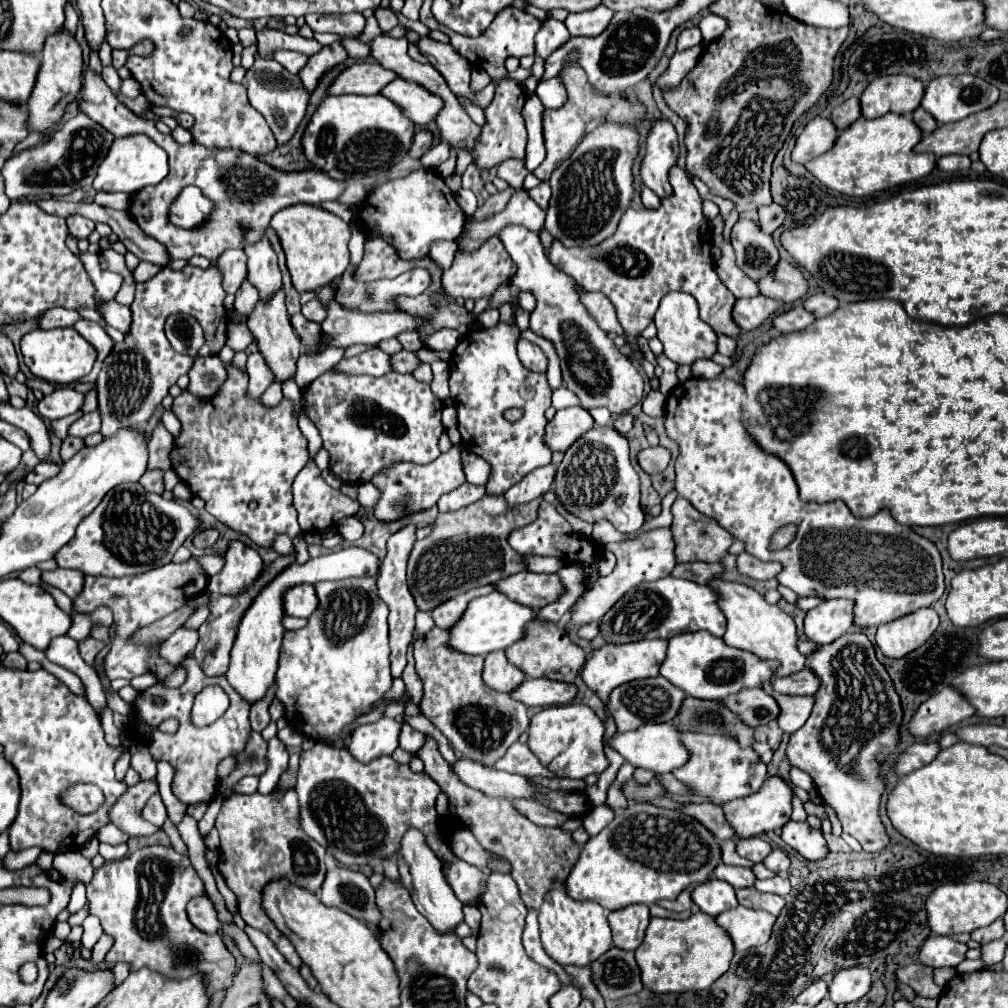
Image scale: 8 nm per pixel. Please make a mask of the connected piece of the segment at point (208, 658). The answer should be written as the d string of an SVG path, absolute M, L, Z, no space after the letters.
M282 555L280 559L276 559L272 565L264 567L260 579L248 587L246 593L240 593L240 595L220 595L220 597L212 597L208 601L208 609L210 609L210 617L208 621L204 621L200 627L198 627L198 635L200 635L200 641L194 649L194 657L200 665L200 669L206 673L206 675L222 675L228 671L228 661L230 661L230 649L232 649L232 643L236 639L236 625L240 623L240 617L244 615L244 611L250 607L252 599L256 597L256 593L266 587L282 569L286 569L290 563L294 561L292 555Z

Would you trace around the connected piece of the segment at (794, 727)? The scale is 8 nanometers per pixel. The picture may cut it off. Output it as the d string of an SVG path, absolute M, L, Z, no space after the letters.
M766 681L761 686L764 691L772 695L778 705L780 705L780 717L778 717L778 727L784 733L794 733L798 731L804 721L808 719L810 711L812 711L812 703L814 697L794 697L794 695L778 695L778 692L772 689L771 681Z

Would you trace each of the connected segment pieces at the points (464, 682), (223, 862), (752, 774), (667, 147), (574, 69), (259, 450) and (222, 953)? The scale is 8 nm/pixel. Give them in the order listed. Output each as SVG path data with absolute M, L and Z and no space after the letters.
M434 627L426 635L418 637L414 645L416 671L424 683L424 699L420 703L422 713L466 759L492 765L506 753L506 749L520 737L520 733L528 729L528 707L524 703L516 703L510 699L510 695L492 691L484 685L484 657L460 655L460 651L452 651L446 641L448 631Z
M288 791L280 801L276 801L272 795L260 795L260 793L230 795L222 801L220 813L214 823L214 827L220 833L218 869L224 875L228 887L240 901L242 919L250 927L264 931L272 939L276 949L284 955L284 959L296 969L300 969L302 961L296 955L292 943L276 929L276 925L262 911L260 897L262 897L262 887L278 877L288 877L296 885L314 893L320 889L324 881L326 849L308 839L304 831L300 831L298 809L300 805L294 791Z
M682 733L680 743L688 749L690 757L684 763L684 767L678 767L676 771L672 771L672 775L678 781L682 781L692 795L708 797L714 805L722 807L732 799L748 797L756 793L766 779L766 765L752 751L752 747L740 749L740 745L730 737L706 733Z
M654 119L646 137L646 153L642 157L640 177L658 197L672 195L668 183L668 169L676 165L678 157L678 135L670 121Z
M568 61L564 71L560 71L558 79L566 87L568 101L558 109L544 109L544 115L542 115L546 159L534 169L534 175L542 181L548 181L548 177L556 169L556 165L566 161L572 155L572 151L578 147L578 143L584 139L584 135L588 135L592 129L596 129L600 121L622 121L622 123L630 123L632 127L636 127L636 121L646 115L644 105L636 105L636 103L628 101L626 97L608 97L606 99L602 95L596 95L584 75L584 69L576 61L572 61L572 63Z
M232 361L224 363L224 367L228 377L212 397L196 397L188 389L174 397L172 413L180 419L182 429L174 437L170 453L172 469L180 481L188 485L192 495L206 503L206 511L222 525L250 537L258 547L270 549L278 535L296 537L300 533L296 509L292 505L292 481L310 461L308 439L298 429L290 399L282 399L276 407L266 407L260 399L248 397L248 375L244 371L240 371Z
M160 843L148 845L134 851L132 855L126 855L124 859L104 863L94 873L94 879L86 885L86 897L88 897L88 913L100 919L100 925L106 935L114 937L114 945L110 947L104 959L106 965L116 965L124 961L130 965L130 973L148 967L150 971L156 971L168 979L188 979L200 973L210 997L216 991L226 989L226 981L234 973L232 953L222 943L220 935L208 935L196 931L196 927L192 927L192 923L186 917L188 901L198 895L206 895L202 879L190 865L188 855L176 853L172 845L160 845Z

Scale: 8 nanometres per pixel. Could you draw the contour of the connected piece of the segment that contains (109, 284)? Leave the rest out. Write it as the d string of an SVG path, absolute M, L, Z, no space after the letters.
M80 253L78 255L80 261L84 263L94 287L96 287L96 297L98 299L104 299L104 301L110 301L114 299L114 295L118 293L120 285L122 285L122 277L116 275L116 273L110 273L110 271L104 271L98 263L98 255L92 255L92 253Z

